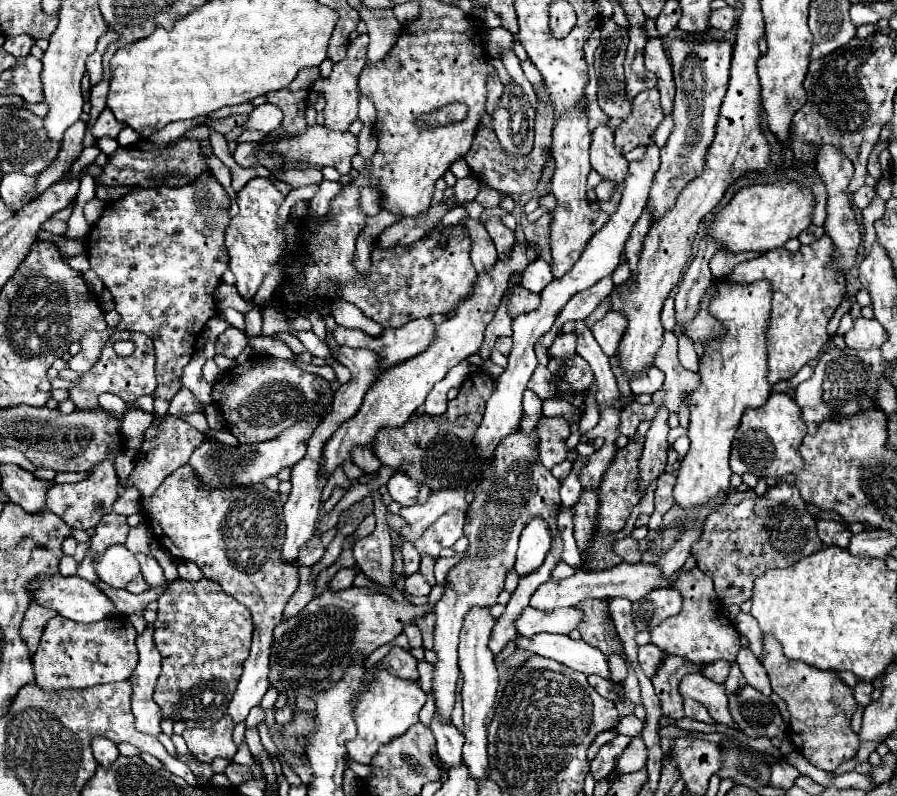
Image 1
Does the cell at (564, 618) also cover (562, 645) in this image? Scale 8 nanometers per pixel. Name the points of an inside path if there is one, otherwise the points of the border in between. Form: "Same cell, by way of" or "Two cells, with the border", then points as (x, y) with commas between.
Two cells, with the border (518, 634), (522, 635), (523, 637), (532, 637), (537, 633), (547, 632), (569, 636)

